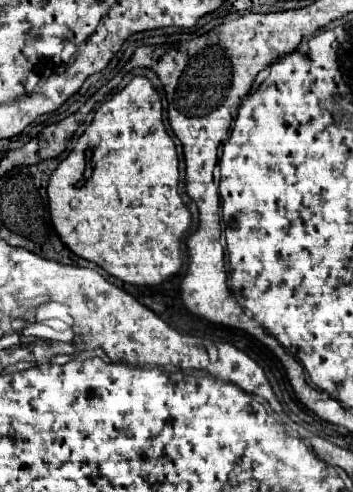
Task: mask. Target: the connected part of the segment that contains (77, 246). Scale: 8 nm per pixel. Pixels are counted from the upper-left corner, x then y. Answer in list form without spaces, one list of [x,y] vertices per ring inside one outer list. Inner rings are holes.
[[[146,76],[132,78],[124,90],[114,94],[96,110],[91,124],[78,139],[74,150],[70,150],[52,172],[47,194],[51,221],[62,242],[76,256],[100,264],[110,276],[136,286],[156,286],[182,268],[182,243],[186,230],[192,224],[192,214],[180,200],[178,154],[162,122],[160,94]],[[86,163],[94,168],[90,180],[82,179]]]

